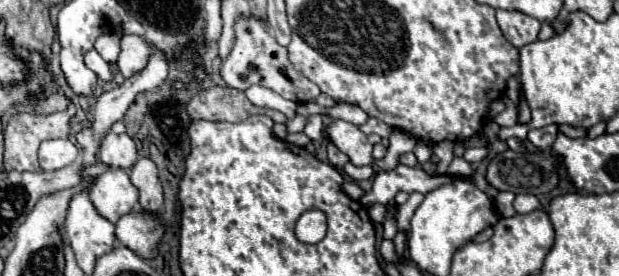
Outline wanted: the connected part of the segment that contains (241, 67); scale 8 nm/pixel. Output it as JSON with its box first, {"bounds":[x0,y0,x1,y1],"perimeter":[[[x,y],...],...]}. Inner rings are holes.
{"bounds":[220,16,320,104],"perimeter":[[[240,16],[234,24],[234,46],[228,54],[228,58],[222,62],[220,68],[222,80],[236,90],[246,90],[252,84],[260,84],[264,88],[270,88],[278,92],[280,96],[294,100],[298,104],[312,102],[320,96],[320,88],[304,78],[288,60],[288,50],[276,42],[274,36],[270,36],[268,22],[256,16]]]}

